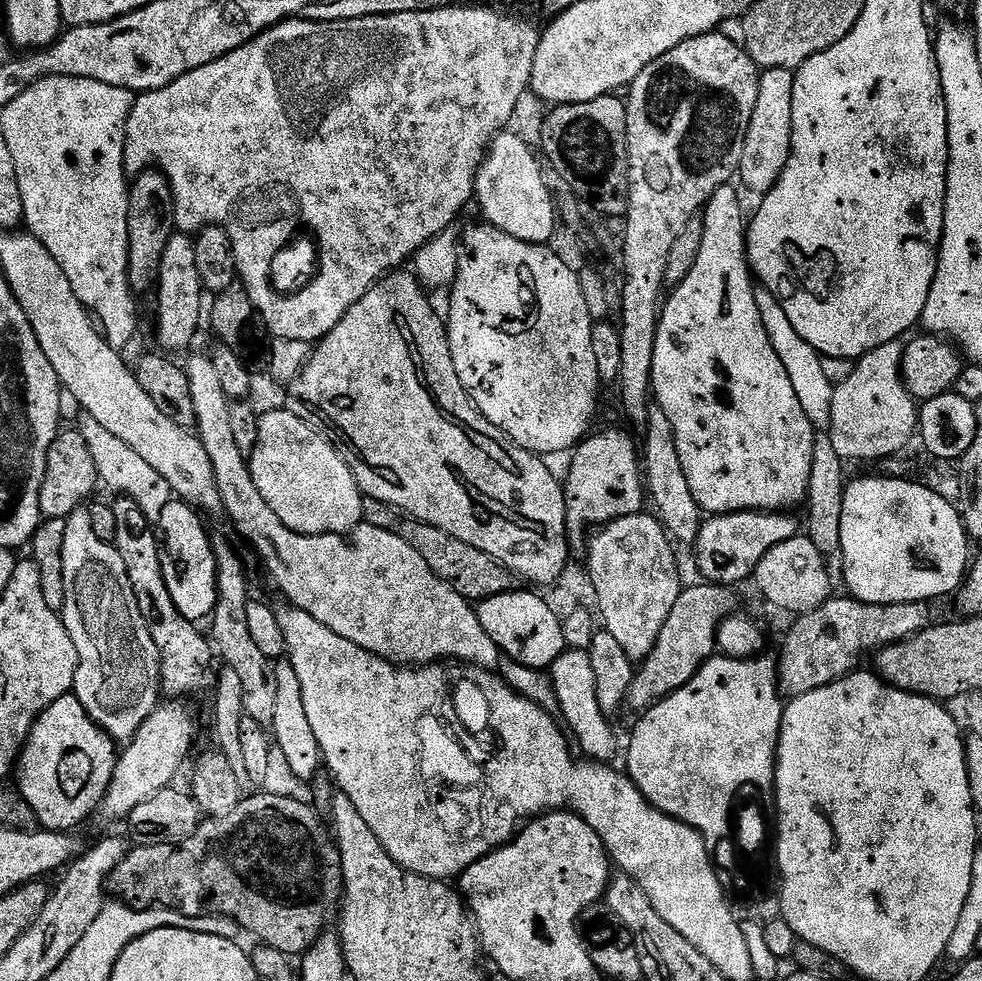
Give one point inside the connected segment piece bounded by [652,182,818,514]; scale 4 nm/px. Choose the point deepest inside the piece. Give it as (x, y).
(746, 444)

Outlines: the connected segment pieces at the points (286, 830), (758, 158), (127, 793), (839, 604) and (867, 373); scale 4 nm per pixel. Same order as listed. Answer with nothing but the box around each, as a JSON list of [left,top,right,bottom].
[[107,796,344,958],[738,68,795,194],[98,703,196,821],[778,595,934,698],[826,340,918,462]]

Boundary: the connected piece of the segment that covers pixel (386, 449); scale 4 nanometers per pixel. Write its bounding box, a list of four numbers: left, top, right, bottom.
[290,270,570,585]

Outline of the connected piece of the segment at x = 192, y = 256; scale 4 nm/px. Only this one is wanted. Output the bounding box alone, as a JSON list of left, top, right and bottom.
[156,232,204,353]

